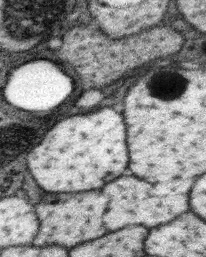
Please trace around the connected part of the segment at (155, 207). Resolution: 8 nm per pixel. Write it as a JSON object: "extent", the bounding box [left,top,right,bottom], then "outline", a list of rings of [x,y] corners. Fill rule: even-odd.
{"extent":[106,182,190,232],"outline":[[[116,182],[116,186],[108,188],[108,190],[114,190],[114,192],[106,192],[106,194],[114,194],[118,198],[112,198],[112,212],[108,212],[108,230],[110,232],[116,232],[124,226],[134,226],[134,224],[142,224],[146,228],[154,228],[154,226],[160,226],[160,224],[166,224],[170,220],[174,220],[176,216],[184,214],[190,210],[188,206],[188,196],[183,194],[167,195],[164,196],[164,202],[158,202],[158,196],[150,196],[148,191],[153,189],[153,186],[132,186],[128,182],[128,186],[122,186],[122,182]]]}

